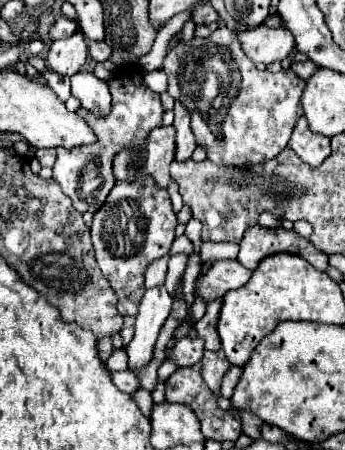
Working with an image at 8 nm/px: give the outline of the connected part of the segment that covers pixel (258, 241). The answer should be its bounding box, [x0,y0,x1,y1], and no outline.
[237,224,327,270]

